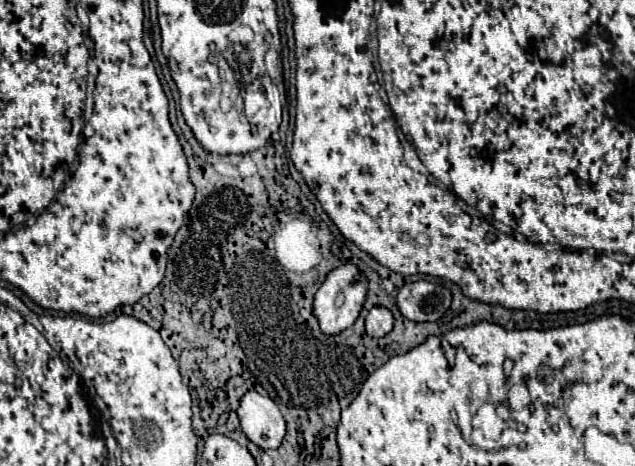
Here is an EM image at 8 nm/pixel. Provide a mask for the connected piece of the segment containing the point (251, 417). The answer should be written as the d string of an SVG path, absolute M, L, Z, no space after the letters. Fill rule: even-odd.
M256 390L246 392L240 400L238 416L246 438L262 450L276 450L282 444L286 424L280 408L270 396L262 396Z

